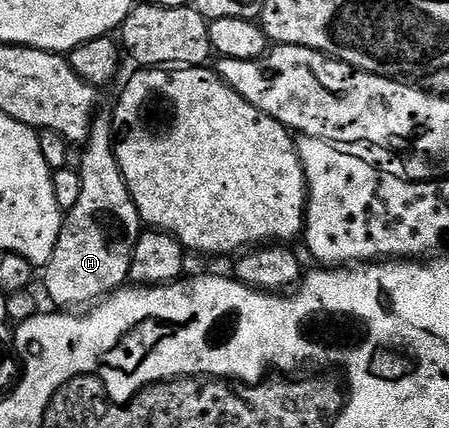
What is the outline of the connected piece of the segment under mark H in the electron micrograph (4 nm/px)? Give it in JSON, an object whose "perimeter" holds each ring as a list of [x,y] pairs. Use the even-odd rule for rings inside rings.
{"perimeter":[[[99,118],[92,123],[81,153],[75,205],[66,209],[53,258],[49,258],[42,269],[43,288],[48,298],[55,303],[52,305],[63,310],[94,305],[124,287],[129,280],[134,247],[141,233],[139,211],[115,157],[110,119]]]}

